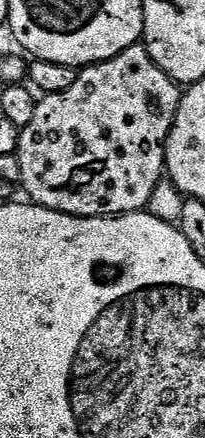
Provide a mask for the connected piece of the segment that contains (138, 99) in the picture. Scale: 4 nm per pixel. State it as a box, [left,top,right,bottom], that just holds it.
[18,43,181,217]

